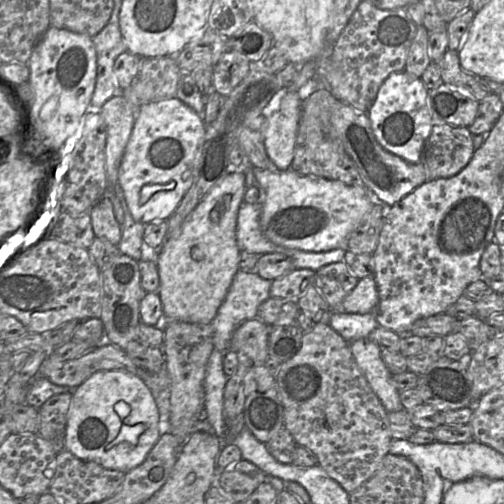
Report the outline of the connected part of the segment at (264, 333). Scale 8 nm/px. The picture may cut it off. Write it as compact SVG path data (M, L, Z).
M259 318L241 324L233 333L230 349L248 356L254 366L264 365L268 356L269 326Z

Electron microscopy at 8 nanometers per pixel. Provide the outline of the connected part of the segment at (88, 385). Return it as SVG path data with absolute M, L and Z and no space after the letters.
M123 369L100 370L77 386L71 395L65 428L65 449L80 459L122 472L127 472L144 461L160 437L160 413L151 390L139 376Z

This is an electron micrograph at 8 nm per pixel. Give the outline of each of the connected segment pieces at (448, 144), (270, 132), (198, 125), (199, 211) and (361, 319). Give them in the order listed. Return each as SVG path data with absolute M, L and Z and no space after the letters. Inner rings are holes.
M433 124L422 154L428 181L453 177L463 170L475 151L472 137L467 127Z
M277 89L262 109L265 152L279 171L290 168L293 159L302 102L296 91Z
M176 97L146 103L136 111L133 129L118 172L118 184L135 221L143 224L165 221L175 211L196 174L196 159L204 132L203 116Z
M229 173L207 193L168 239L153 248L160 282L157 293L167 322L207 324L215 317L239 270L236 225L245 189L245 174Z
M332 313L328 325L349 344L367 338L378 327L374 313Z

